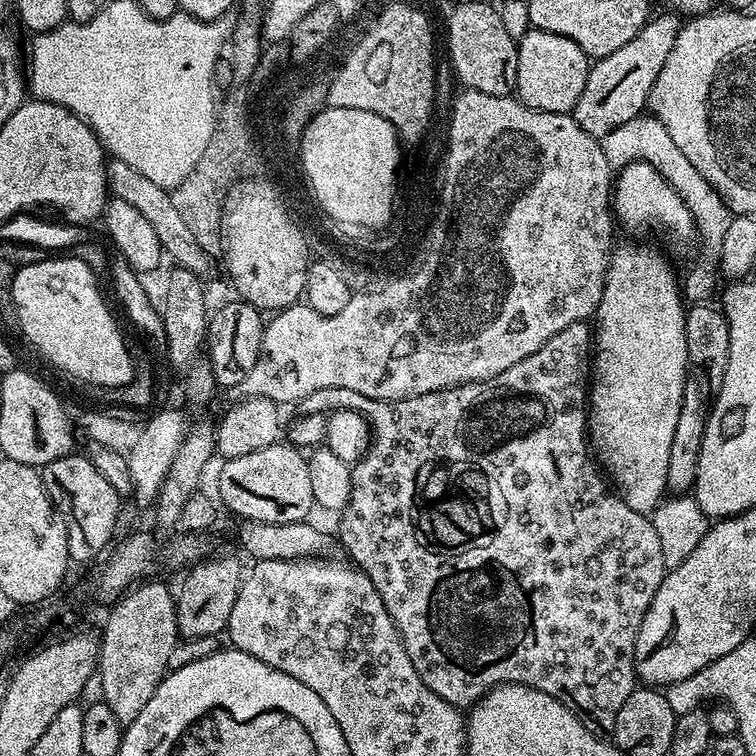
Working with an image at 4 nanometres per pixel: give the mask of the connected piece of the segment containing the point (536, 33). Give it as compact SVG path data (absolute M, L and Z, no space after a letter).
M529 28L528 32L517 43L518 78L515 95L527 108L537 108L543 112L567 112L575 109L578 98L582 98L582 86L586 86L590 58L576 43L562 34L550 34L541 28Z

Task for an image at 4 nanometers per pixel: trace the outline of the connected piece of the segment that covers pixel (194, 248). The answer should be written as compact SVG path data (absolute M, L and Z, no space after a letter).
M116 157L109 159L105 168L109 193L117 200L128 202L130 206L134 206L136 210L141 211L149 219L150 226L154 227L154 232L158 237L161 251L167 257L169 255L174 260L172 262L179 267L195 272L201 278L205 277L208 270L209 253L196 242L194 235L187 229L187 225L182 223L182 218L178 216L178 212L174 210L171 204L168 192Z

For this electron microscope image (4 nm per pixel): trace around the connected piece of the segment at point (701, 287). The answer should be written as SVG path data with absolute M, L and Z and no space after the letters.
M641 114L630 118L630 122L622 122L618 130L610 130L610 134L602 137L600 145L606 154L606 162L613 170L622 169L636 161L649 163L666 182L679 191L695 220L695 235L700 236L700 248L704 251L704 257L682 276L682 295L685 301L692 304L711 301L712 295L715 297L718 292L716 276L718 277L718 261L722 254L722 238L726 238L734 215L728 203L721 198L718 190L714 190L714 186L698 170L698 166L694 166L694 162L690 162L690 158L686 158L686 154L678 150L674 138L670 138L670 130L666 130L666 126L662 126L662 122L658 122L654 115Z

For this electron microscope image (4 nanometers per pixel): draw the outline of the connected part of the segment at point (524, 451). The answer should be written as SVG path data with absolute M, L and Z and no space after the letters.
M587 323L571 324L566 326L566 330L558 330L558 334L554 334L554 338L550 338L550 342L543 344L537 352L530 354L530 358L522 358L522 361L510 366L510 370L506 370L490 380L459 384L457 387L443 388L442 391L427 392L426 394L411 396L408 399L394 401L366 398L354 390L346 390L345 388L314 390L314 394L306 394L306 398L298 401L298 408L300 408L301 413L327 413L329 410L335 410L341 406L354 406L357 412L368 419L372 430L372 442L368 445L367 454L362 457L358 465L358 504L360 500L360 509L356 512L356 528L342 529L340 540L344 543L345 550L352 555L350 557L351 563L361 572L364 572L366 578L370 578L370 582L374 582L374 590L378 590L394 626L400 631L400 638L406 646L406 654L410 654L410 662L414 662L414 670L418 670L418 678L422 678L424 685L430 690L434 690L434 694L441 696L447 704L452 704L461 710L468 710L471 709L472 705L478 703L490 688L497 688L500 684L525 684L534 690L542 690L546 694L550 694L550 698L558 698L558 702L562 702L570 709L590 731L597 734L608 734L611 733L614 726L614 718L618 718L618 710L622 710L622 702L626 702L626 698L630 698L632 689L637 687L638 677L635 670L634 646L638 638L638 630L642 626L642 618L646 618L646 610L650 610L650 602L654 602L654 594L658 594L658 586L662 586L666 569L662 562L662 542L658 542L658 534L654 530L651 519L645 513L630 510L630 506L626 506L624 499L613 491L609 481L598 471L597 465L590 455L590 441L586 435L588 427L586 405L590 400L590 345L593 340L593 333Z

